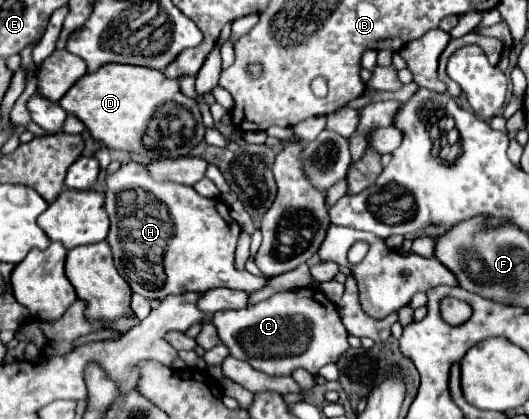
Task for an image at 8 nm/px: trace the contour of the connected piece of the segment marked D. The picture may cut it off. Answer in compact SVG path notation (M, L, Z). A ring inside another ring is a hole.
M107 63L95 73L83 75L59 105L79 117L105 147L129 151L147 157L147 161L161 159L163 151L169 157L187 157L205 135L197 101L181 93L179 81L167 79L161 71L149 67Z

